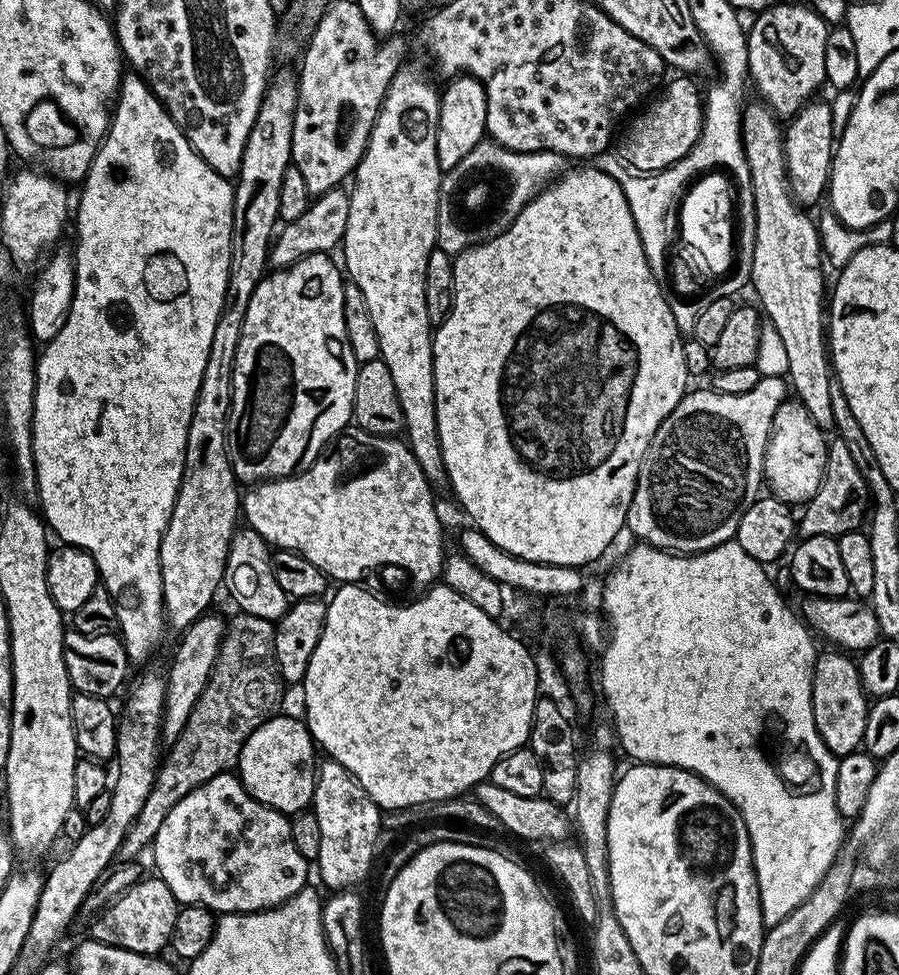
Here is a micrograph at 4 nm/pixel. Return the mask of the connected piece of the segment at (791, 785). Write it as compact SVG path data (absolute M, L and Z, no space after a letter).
M735 538L705 552L691 554L665 552L662 548L653 548L643 542L635 546L637 548L630 549L621 558L620 565L609 574L608 581L604 584L603 615L610 635L602 648L604 657L600 660L600 688L612 711L611 723L614 725L615 739L624 747L626 755L633 756L633 761L686 769L714 785L736 805L743 816L751 842L752 864L755 866L759 886L763 922L765 927L772 927L789 916L817 888L818 882L839 856L844 844L844 819L838 814L834 801L838 758L826 746L826 742L822 742L814 726L812 693L808 690L808 664L814 664L818 655L818 647L812 641L813 633L797 613L796 616L792 613L783 594L772 585L772 580L768 577L769 569L750 558L750 554L738 546Z

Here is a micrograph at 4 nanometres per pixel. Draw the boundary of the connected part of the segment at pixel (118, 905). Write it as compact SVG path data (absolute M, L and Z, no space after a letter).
M142 878L138 883L121 894L108 905L99 916L91 921L91 939L109 944L122 950L137 952L143 956L156 956L169 947L178 905L170 886L159 878Z

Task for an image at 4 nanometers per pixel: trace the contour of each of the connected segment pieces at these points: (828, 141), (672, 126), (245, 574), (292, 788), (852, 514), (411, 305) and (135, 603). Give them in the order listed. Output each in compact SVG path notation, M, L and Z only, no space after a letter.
M819 98L797 110L783 129L784 166L788 169L788 187L797 204L816 204L825 195L832 174L832 157L838 143L838 128L832 125L832 108Z
M691 75L673 76L672 81L669 79L663 85L659 93L660 100L653 99L643 111L636 114L641 116L631 117L632 125L625 130L624 137L620 140L623 163L637 173L656 173L670 167L682 159L699 140L704 118L701 93L696 93L696 84L692 81L695 79Z
M241 527L233 536L224 571L223 587L228 588L232 600L241 608L244 616L252 616L259 622L275 622L286 614L290 598L282 586L278 586L270 545L251 528Z
M272 714L258 725L243 742L238 761L238 775L244 789L258 802L285 814L305 811L312 803L316 785L317 745L304 720Z
M833 439L828 445L828 461L824 467L824 477L818 494L803 505L798 516L798 532L805 536L835 536L839 538L847 532L857 531L865 523L870 508L870 495L867 482L859 473L858 466L850 456L844 441Z
M407 70L397 73L384 96L384 103L380 106L380 112L376 115L376 125L372 127L372 133L368 139L368 145L364 156L360 159L360 165L356 167L354 181L356 185L350 188L348 201L350 202L350 218L346 222L346 234L342 241L342 268L347 279L362 290L362 298L366 298L366 306L370 306L370 318L374 318L374 330L378 330L378 346L380 347L380 359L390 366L390 375L394 378L394 390L398 390L398 402L402 402L402 414L404 415L404 427L406 429L406 443L412 449L414 458L418 458L418 466L426 474L428 483L439 486L445 483L444 459L440 457L440 439L438 438L438 418L436 417L436 395L434 394L434 366L432 365L432 337L434 326L428 321L426 314L426 262L430 254L437 247L436 223L439 214L439 186L442 169L438 162L438 118L440 117L441 93L420 74L412 74Z
M128 74L120 81L120 94L116 98L112 109L112 122L108 126L108 132L104 135L104 141L100 143L100 149L96 151L96 157L92 159L90 170L82 181L84 189L80 192L80 205L74 208L74 224L76 220L76 248L74 247L74 267L76 269L76 281L72 291L72 305L68 311L66 322L54 338L43 345L36 362L36 389L34 390L34 410L32 411L32 453L34 454L34 466L36 467L36 492L40 496L40 508L42 519L49 529L54 533L57 541L74 548L85 548L94 558L96 568L100 571L99 583L110 594L110 598L116 607L116 622L118 635L124 641L124 649L129 661L144 660L160 644L160 639L166 633L166 621L164 619L164 595L162 594L162 570L160 569L160 547L166 526L170 522L170 514L174 510L176 495L180 489L180 479L184 473L184 455L186 454L186 434L190 430L190 418L194 414L194 402L198 398L198 386L202 386L202 370L206 370L206 358L210 358L210 342L214 342L214 326L218 326L218 314L222 310L222 302L226 298L226 282L230 274L230 238L232 237L232 215L234 214L234 184L231 179L214 171L201 156L190 146L190 142L182 134L182 130L170 118L170 114L164 108L164 103L156 97L143 76L139 74Z

